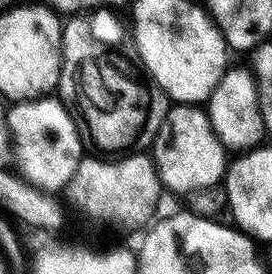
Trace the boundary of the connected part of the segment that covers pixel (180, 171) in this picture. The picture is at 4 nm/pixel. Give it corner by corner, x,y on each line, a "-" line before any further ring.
175,104
168,109
153,143
155,171
164,191
186,196
201,188
220,185
229,165
228,151
213,132
206,109
199,104

